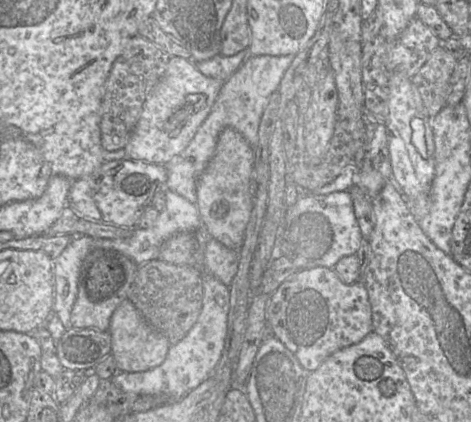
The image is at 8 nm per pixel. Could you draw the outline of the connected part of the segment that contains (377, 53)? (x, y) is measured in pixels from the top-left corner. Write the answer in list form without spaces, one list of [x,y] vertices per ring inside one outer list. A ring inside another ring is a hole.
[[[414,17],[405,30],[394,40],[386,40],[381,35],[363,44],[361,72],[363,84],[376,84],[388,87],[388,82],[395,74],[405,74],[412,78],[440,45],[439,38],[419,18]]]

